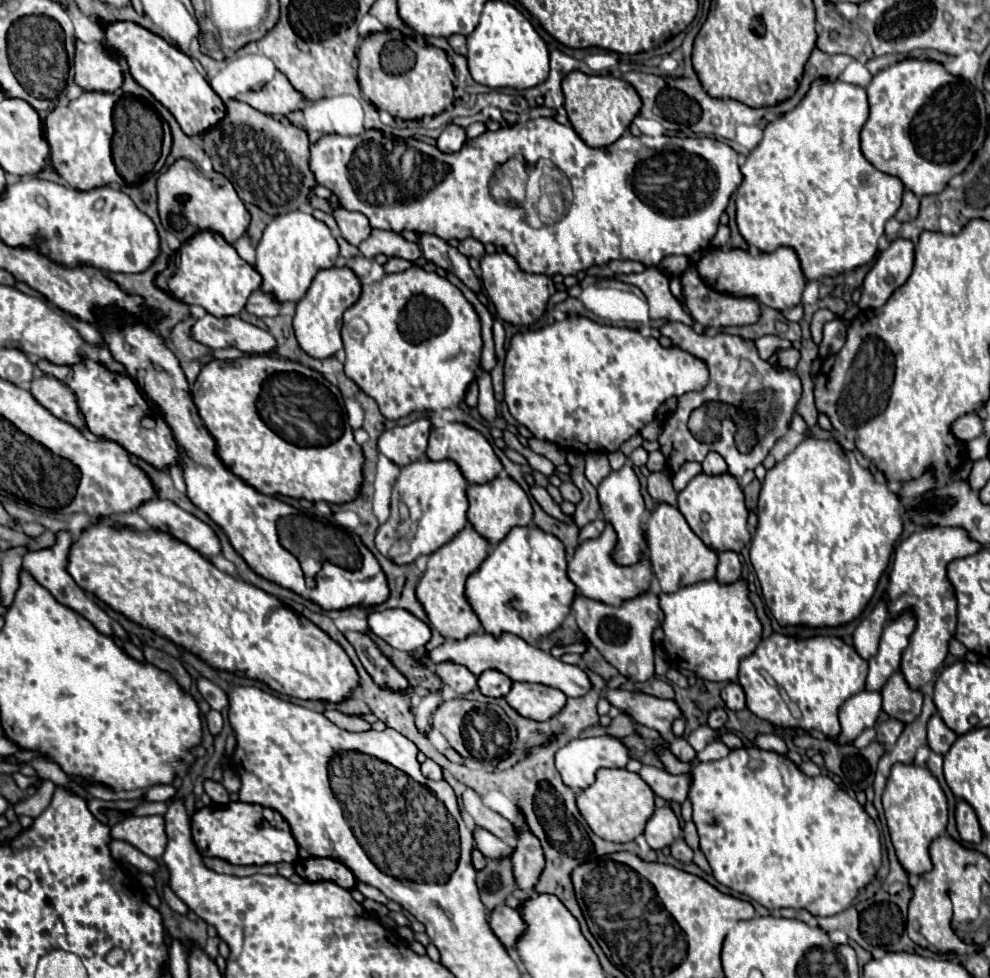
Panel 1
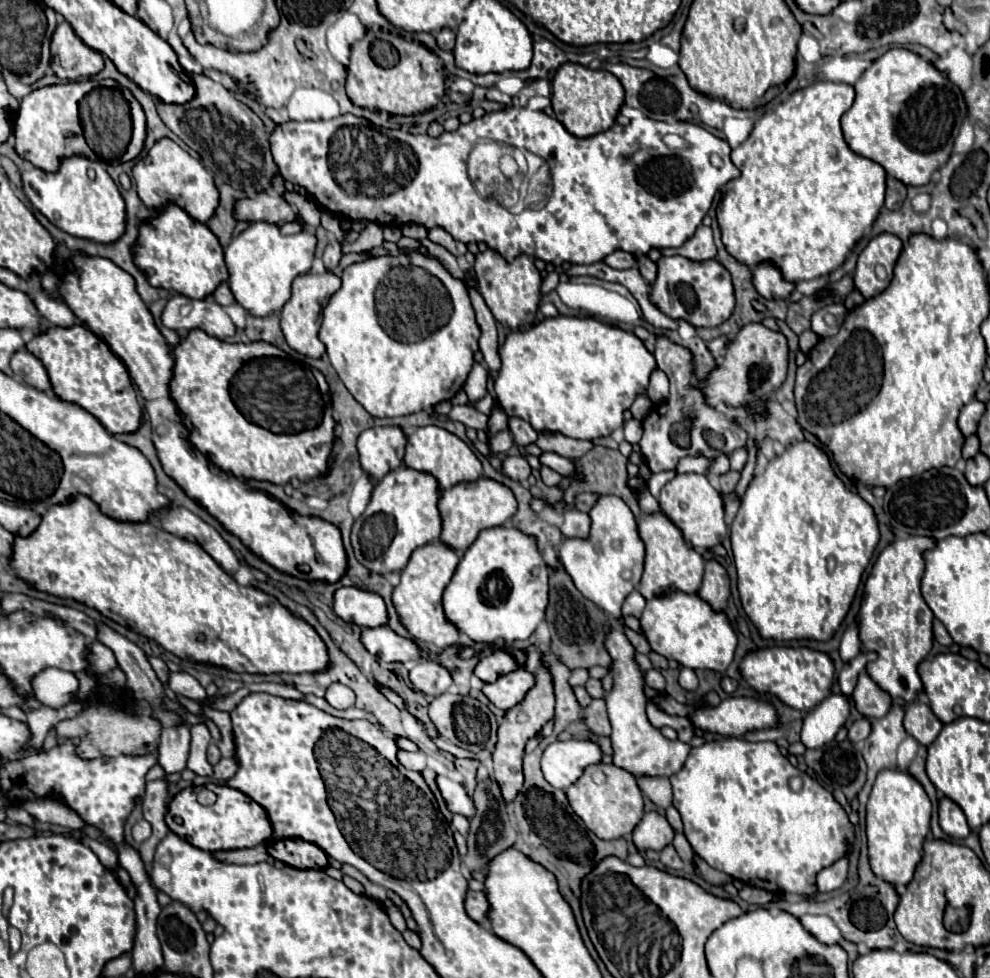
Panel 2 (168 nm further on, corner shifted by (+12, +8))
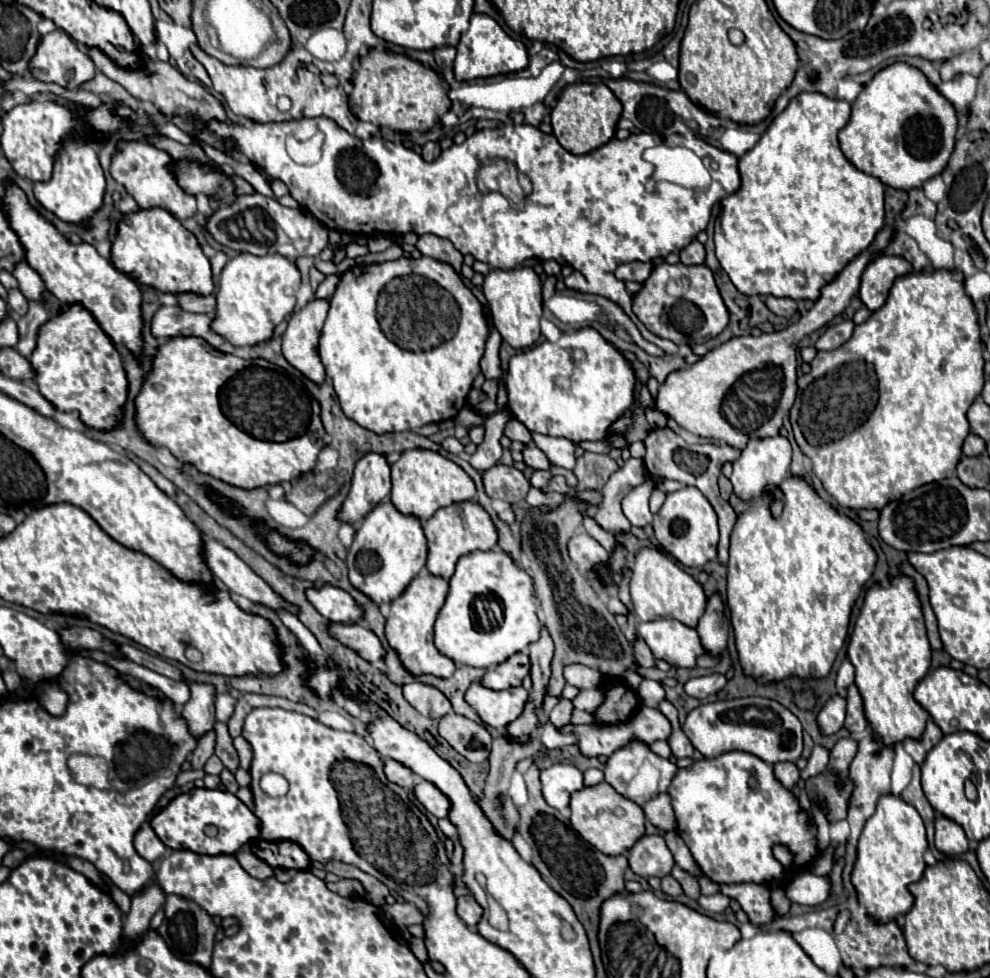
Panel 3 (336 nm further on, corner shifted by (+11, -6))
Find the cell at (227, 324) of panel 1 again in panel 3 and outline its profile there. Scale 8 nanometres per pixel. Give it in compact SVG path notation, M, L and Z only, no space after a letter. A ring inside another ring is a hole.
M160 306L158 312L152 316L150 332L160 340L168 340L174 336L198 336L212 346L220 346L224 338L210 330L210 322L212 316L208 314L190 314L178 310L178 306Z

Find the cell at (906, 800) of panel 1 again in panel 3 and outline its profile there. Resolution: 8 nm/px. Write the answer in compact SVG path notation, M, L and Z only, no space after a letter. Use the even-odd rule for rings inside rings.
M882 796L876 804L876 812L868 818L860 834L856 862L850 874L850 880L858 894L858 904L874 922L892 922L912 908L914 896L908 892L908 884L922 878L926 868L926 848L926 830L914 806L902 802L900 796Z

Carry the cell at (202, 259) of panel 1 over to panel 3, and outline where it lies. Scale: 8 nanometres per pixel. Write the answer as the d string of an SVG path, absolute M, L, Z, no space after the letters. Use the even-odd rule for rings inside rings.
M140 208L124 214L124 218L118 222L116 238L112 240L110 260L120 272L128 274L138 284L154 286L162 292L210 294L214 288L210 260L202 254L196 236L162 208Z

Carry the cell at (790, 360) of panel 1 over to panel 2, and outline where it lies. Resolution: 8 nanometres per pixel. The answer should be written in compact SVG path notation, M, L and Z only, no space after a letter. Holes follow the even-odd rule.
M747 324L727 346L725 362L711 372L707 382L697 384L697 388L705 392L705 398L711 406L717 406L719 402L723 402L727 406L755 404L757 408L761 408L763 404L759 396L775 392L785 378L787 354L789 354L789 348L787 348L787 338L783 334L773 332L763 324Z

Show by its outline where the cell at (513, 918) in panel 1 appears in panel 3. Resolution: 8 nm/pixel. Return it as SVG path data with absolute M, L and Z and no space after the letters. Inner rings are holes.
M466 894L466 896L458 896L458 908L456 908L458 916L462 918L462 922L470 928L474 928L478 924L478 920L482 918L482 908L478 906L478 902Z

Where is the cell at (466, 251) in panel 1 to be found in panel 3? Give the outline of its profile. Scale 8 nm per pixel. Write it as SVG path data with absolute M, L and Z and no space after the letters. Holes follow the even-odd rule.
M422 234L418 236L416 250L420 250L424 256L432 256L442 262L450 262L456 270L462 266L462 254L454 248L452 242L446 242L444 238L434 238L434 234Z

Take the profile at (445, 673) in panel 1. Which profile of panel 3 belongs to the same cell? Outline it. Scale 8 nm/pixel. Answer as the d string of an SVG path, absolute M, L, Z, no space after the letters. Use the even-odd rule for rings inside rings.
M412 682L412 684L406 684L402 690L404 690L404 698L408 700L408 704L414 706L422 716L438 720L446 716L448 712L452 712L450 700L434 686Z

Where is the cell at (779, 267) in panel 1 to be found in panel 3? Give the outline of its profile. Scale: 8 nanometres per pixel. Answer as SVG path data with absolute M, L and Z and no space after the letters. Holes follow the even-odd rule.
M766 296L764 298L766 306L782 318L792 318L796 314L796 302L792 298L776 298L776 296Z

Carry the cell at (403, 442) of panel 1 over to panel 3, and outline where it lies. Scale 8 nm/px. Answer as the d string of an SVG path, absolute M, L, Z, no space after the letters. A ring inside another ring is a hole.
M366 454L356 462L346 500L338 510L342 524L358 524L374 506L390 496L390 466L382 454Z

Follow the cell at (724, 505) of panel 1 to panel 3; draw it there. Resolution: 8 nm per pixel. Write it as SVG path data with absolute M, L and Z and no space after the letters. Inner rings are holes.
M682 486L680 490L668 494L660 512L654 514L652 528L660 546L682 566L702 568L706 562L716 558L718 518L710 502L706 502L704 494L694 486Z

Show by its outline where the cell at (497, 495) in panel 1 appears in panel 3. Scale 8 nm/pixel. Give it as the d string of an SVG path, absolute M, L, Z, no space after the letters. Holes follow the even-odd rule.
M460 502L448 508L438 510L430 520L422 524L424 536L428 542L428 556L426 556L426 568L430 574L440 576L444 580L450 580L454 574L454 566L458 558L476 552L476 550L492 550L496 548L498 534L496 528L488 516L488 512L476 504L476 502Z

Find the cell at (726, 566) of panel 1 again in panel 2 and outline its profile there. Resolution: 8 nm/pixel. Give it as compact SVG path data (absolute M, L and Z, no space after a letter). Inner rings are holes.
M715 558L707 560L705 564L705 576L699 592L705 596L705 600L709 600L709 604L713 604L713 608L725 610L729 598L729 576Z

